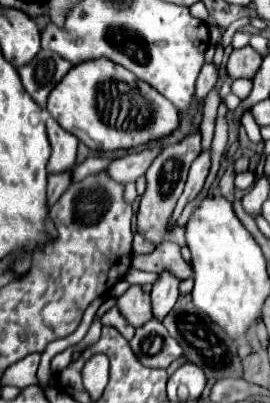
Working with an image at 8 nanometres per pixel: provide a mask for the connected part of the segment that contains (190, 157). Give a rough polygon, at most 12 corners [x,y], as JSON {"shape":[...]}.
{"shape":[[200,132],[164,148],[146,172],[138,232],[160,244],[202,152]]}

